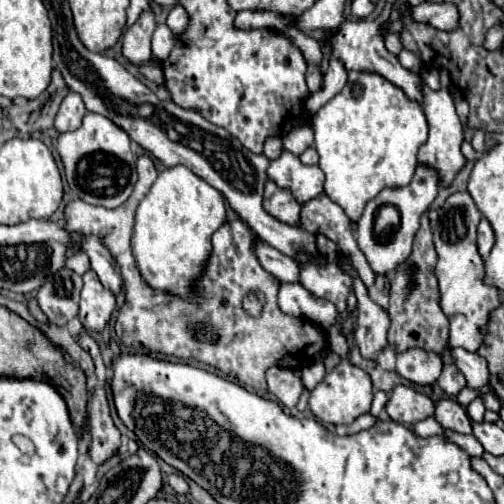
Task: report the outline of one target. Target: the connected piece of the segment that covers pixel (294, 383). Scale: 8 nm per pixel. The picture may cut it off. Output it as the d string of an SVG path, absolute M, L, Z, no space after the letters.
M270 367L266 371L266 381L268 381L268 391L276 395L276 399L286 405L286 407L296 407L300 393L302 393L302 381L284 367Z

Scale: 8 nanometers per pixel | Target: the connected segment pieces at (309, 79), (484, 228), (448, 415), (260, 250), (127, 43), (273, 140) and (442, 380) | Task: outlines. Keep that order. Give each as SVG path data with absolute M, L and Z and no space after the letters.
M308 65L308 71L306 71L306 83L308 83L308 91L310 91L310 93L320 91L322 75L320 75L320 71L318 71L318 65Z
M482 217L480 225L478 225L478 251L480 251L480 255L482 255L484 259L488 257L490 249L494 247L494 241L496 241L496 239L494 239L494 231L492 231L488 219Z
M440 399L436 403L434 419L446 429L452 429L458 433L472 433L472 423L470 423L464 407L458 405L454 399Z
M256 239L256 255L262 267L280 279L280 283L296 283L300 279L300 265L292 257L282 255L260 239Z
M144 11L138 21L126 29L124 33L124 47L122 53L124 57L134 63L140 65L148 59L152 59L152 51L150 51L150 37L154 33L156 21L154 21L154 13L152 11Z
M268 137L264 143L264 155L268 159L276 159L282 153L282 139L280 137Z
M448 363L448 365L444 365L444 369L442 369L440 377L438 377L438 385L448 397L456 397L458 391L462 387L466 387L466 379L452 363Z

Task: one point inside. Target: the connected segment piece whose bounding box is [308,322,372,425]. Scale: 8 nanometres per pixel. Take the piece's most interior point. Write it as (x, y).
(345, 393)

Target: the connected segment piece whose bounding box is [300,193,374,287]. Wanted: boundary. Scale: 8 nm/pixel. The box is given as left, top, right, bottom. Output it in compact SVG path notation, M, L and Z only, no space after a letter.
M320 193L316 199L310 199L302 209L302 225L310 233L322 233L328 239L336 241L342 253L350 259L352 267L358 271L360 279L366 283L366 287L374 285L374 271L370 269L364 253L360 251L352 229L350 219L342 211L340 205L336 205L326 193Z

